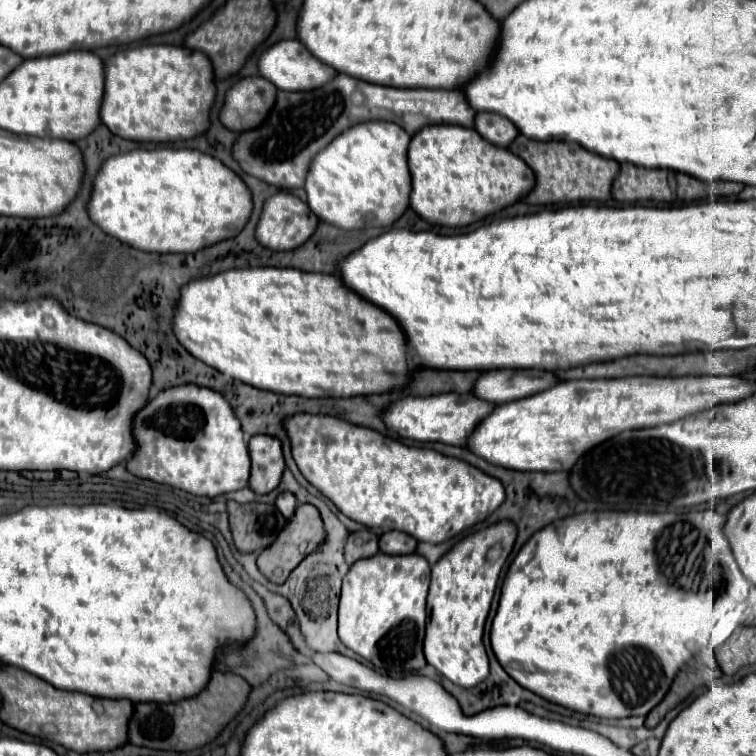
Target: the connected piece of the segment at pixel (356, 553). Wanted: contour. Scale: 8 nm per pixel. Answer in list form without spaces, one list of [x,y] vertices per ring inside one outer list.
[[[362,529],[356,533],[350,533],[346,543],[346,563],[354,565],[360,559],[368,559],[370,555],[378,553],[378,535]]]

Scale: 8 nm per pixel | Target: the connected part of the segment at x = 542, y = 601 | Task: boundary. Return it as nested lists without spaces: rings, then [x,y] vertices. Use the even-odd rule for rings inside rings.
[[[592,511],[564,517],[536,531],[514,557],[500,595],[500,605],[492,621],[490,641],[504,671],[524,689],[572,711],[604,719],[648,715],[666,695],[670,683],[684,663],[688,663],[708,643],[708,629],[748,597],[750,583],[744,579],[724,535],[724,515],[708,511],[686,513],[638,513],[638,511]]]

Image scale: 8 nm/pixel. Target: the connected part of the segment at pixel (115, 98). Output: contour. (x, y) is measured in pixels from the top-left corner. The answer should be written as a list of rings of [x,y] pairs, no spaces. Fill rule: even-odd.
[[[140,45],[114,53],[104,61],[104,99],[100,107],[102,123],[118,137],[130,141],[180,141],[192,139],[208,129],[208,111],[214,101],[212,65],[204,53],[176,45]]]

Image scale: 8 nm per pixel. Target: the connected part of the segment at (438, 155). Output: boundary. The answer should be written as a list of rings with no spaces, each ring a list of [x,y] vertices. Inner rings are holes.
[[[432,125],[422,127],[408,145],[408,167],[412,177],[412,191],[410,191],[410,207],[428,223],[432,225],[446,225],[446,227],[464,227],[474,221],[484,219],[488,213],[496,213],[534,187],[534,173],[530,167],[508,149],[500,149],[486,139],[482,139],[474,129],[462,125]]]

